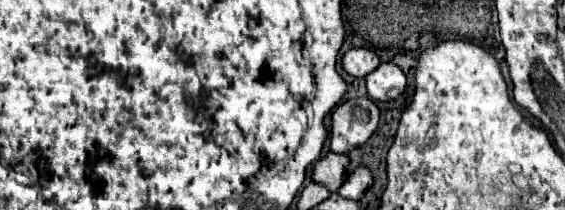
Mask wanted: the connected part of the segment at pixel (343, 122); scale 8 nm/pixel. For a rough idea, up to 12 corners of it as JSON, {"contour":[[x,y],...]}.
{"contour":[[368,97],[332,109],[330,151],[350,153],[376,131]]}

